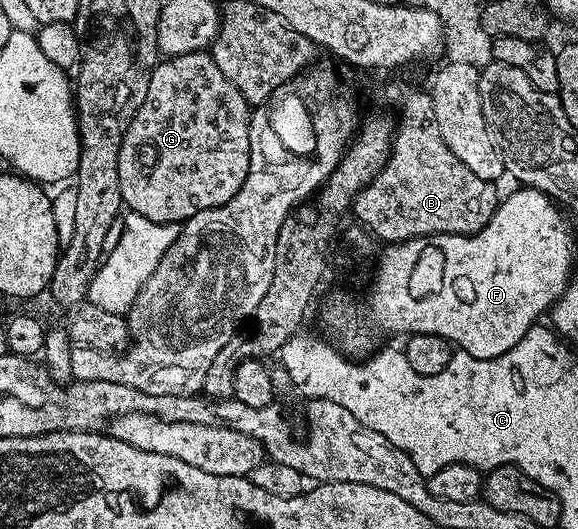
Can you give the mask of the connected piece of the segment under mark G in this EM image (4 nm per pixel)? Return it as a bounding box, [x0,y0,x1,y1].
[118,52,252,225]

